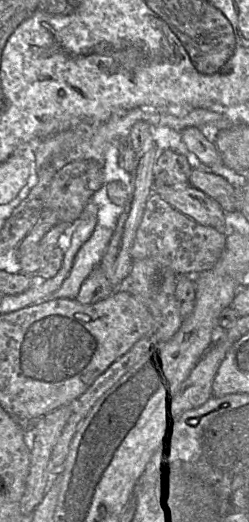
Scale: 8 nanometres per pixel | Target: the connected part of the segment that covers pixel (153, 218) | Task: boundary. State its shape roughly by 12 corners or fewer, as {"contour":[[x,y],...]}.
{"contour":[[154,191],[131,255],[177,275],[217,264],[223,232]]}

